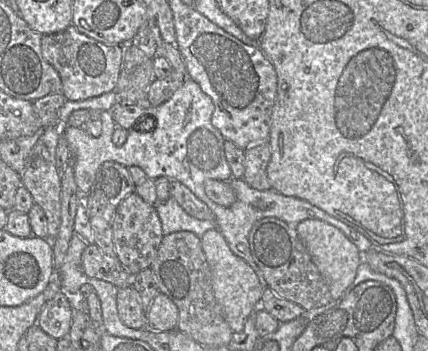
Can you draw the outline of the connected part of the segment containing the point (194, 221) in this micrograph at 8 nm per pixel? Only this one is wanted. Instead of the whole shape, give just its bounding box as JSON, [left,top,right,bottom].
[155,196,216,238]

